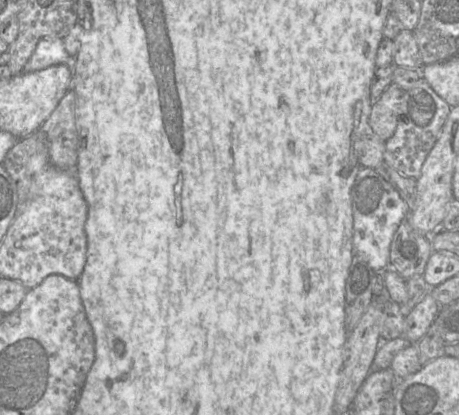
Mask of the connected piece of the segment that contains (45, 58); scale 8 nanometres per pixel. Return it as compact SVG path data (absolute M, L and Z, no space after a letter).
M54 37L41 38L34 52L23 68L23 72L33 72L55 64L65 64L73 72L76 58L67 53L63 39Z

